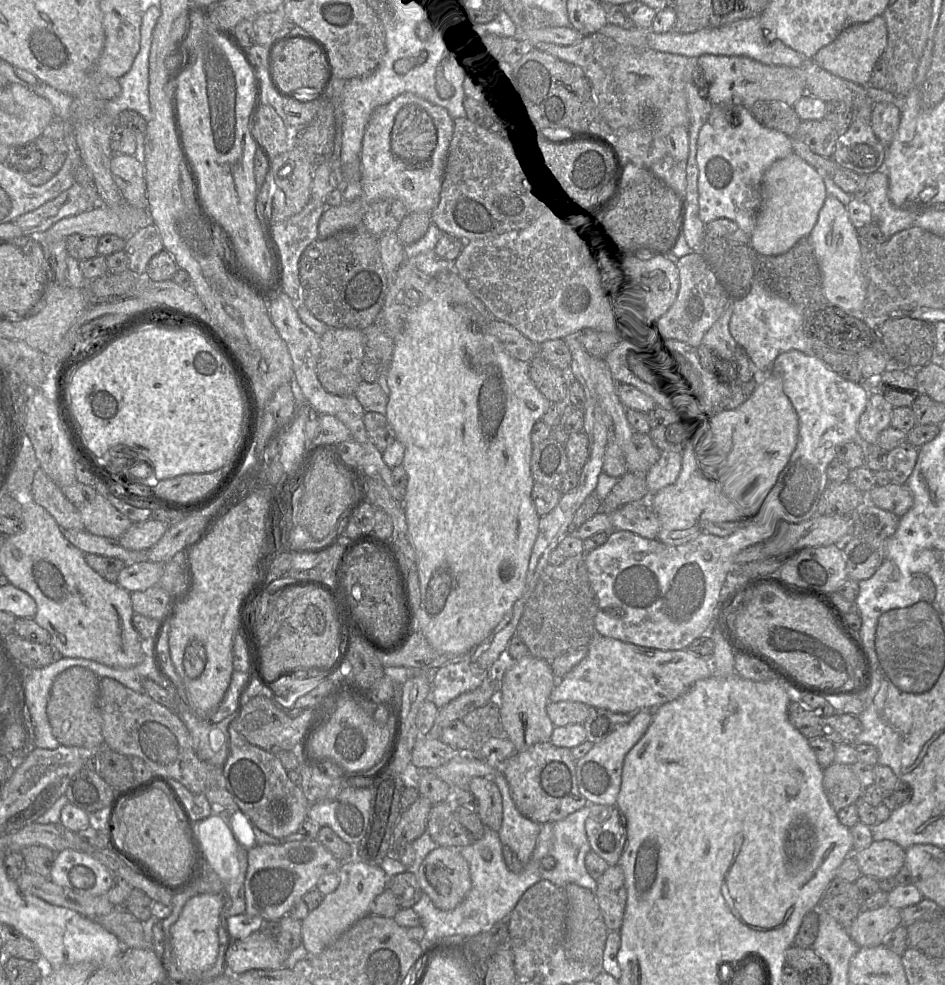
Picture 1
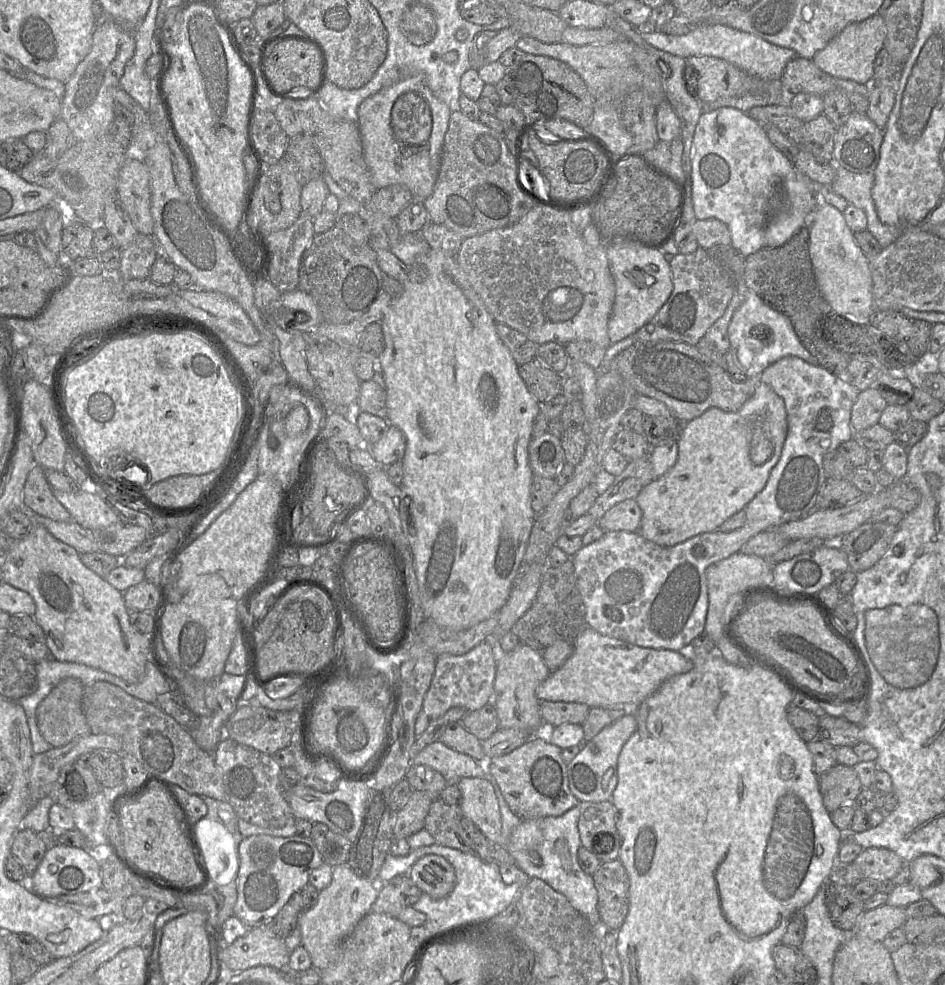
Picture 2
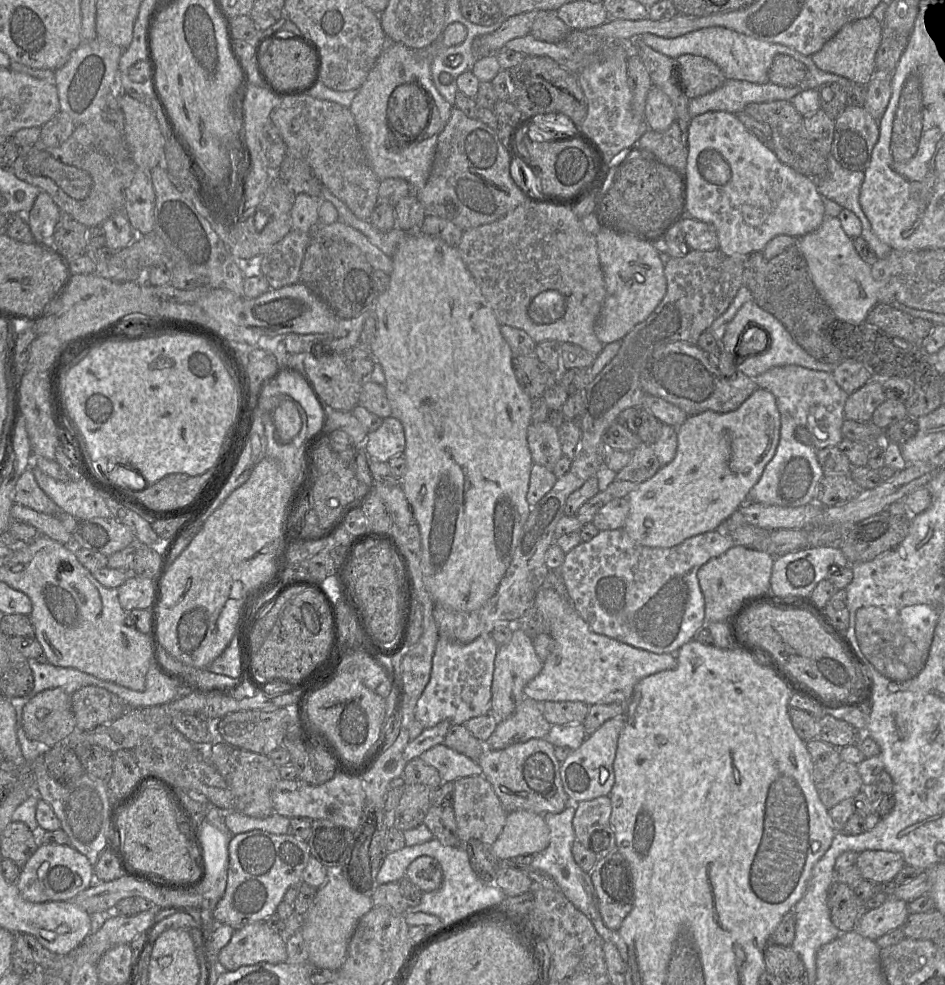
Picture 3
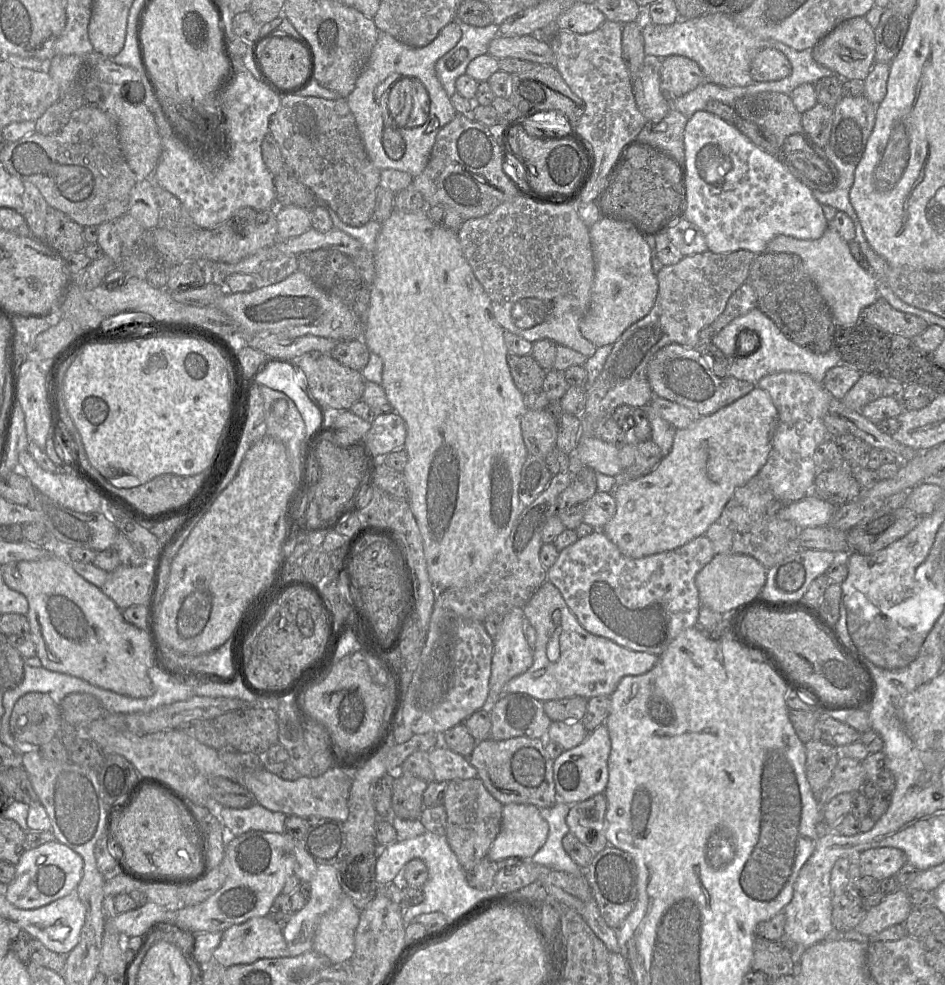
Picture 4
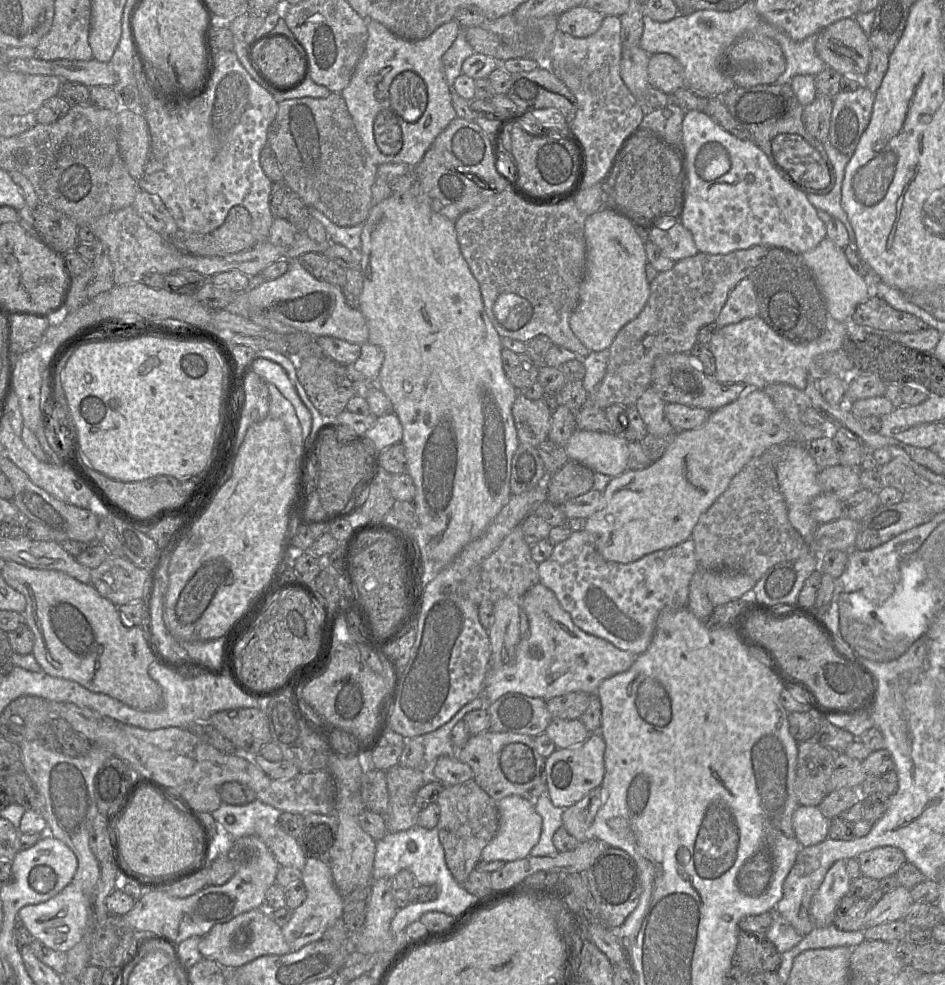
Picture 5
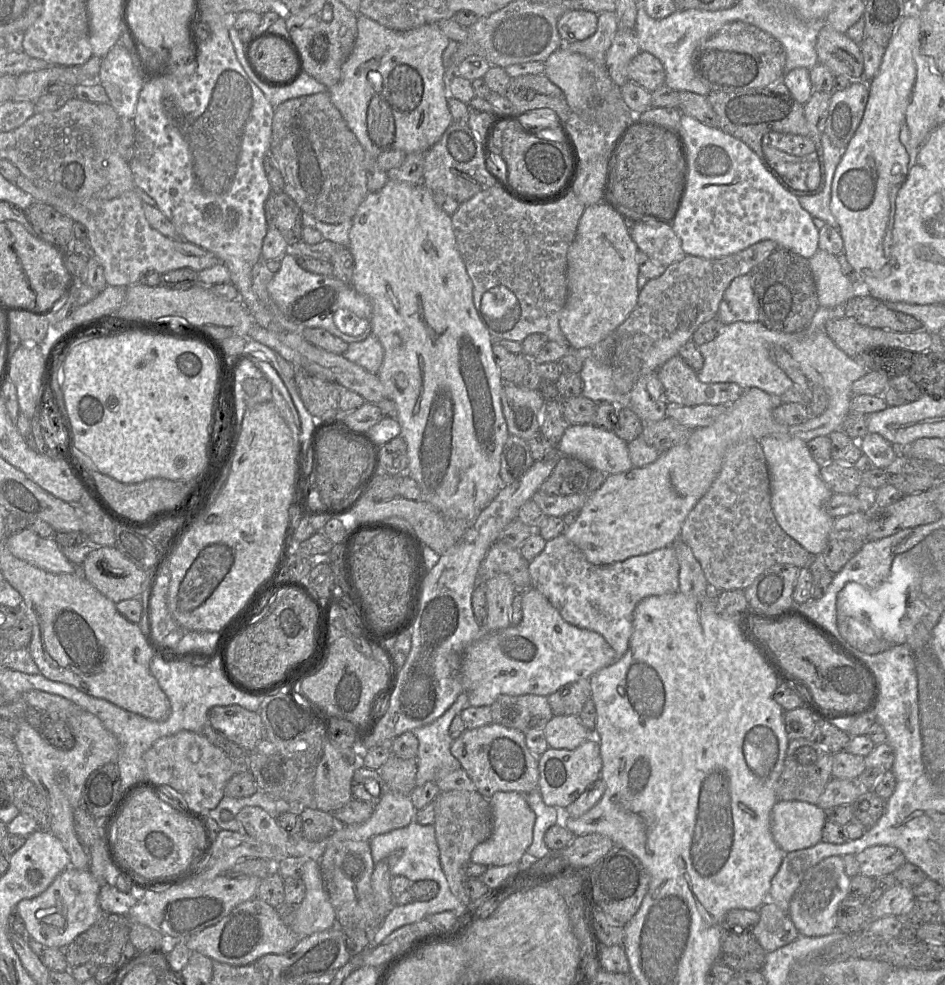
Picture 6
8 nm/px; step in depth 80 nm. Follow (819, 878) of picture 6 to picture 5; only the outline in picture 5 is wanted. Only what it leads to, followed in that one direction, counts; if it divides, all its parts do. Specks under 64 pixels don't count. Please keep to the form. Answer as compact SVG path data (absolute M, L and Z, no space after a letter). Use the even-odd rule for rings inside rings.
M837 860L829 868L812 898L809 914L816 927L832 924L835 909L841 898L850 893L851 880L846 871L846 861Z

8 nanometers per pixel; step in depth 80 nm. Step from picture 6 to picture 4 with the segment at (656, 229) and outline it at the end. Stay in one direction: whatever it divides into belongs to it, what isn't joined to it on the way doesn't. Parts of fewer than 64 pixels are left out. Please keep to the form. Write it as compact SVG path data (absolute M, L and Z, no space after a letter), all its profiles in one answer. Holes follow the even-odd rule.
M685 218L668 229L666 234L684 257L708 251L703 232Z

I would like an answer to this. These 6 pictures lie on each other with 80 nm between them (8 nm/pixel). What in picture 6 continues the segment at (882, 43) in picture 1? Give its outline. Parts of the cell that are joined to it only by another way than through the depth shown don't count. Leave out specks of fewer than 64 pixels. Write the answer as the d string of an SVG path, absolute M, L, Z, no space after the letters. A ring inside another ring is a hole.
M825 24L819 31L816 50L819 62L830 68L835 75L846 75L852 80L864 78L864 63L860 44L850 39L846 33L840 33Z

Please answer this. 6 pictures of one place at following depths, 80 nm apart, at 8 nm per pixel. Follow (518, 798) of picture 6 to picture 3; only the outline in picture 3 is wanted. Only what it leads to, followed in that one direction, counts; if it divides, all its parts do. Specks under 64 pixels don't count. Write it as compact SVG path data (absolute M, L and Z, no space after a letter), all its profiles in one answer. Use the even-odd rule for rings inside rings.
M518 810L508 812L504 827L491 846L499 859L511 859L520 855L537 854L550 841L550 829L542 815Z

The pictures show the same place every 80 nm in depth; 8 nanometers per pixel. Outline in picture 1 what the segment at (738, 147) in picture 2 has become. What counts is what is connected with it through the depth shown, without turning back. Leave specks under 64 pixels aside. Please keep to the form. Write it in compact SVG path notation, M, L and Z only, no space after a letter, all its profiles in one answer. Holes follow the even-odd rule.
M713 105L707 122L699 132L697 142L699 218L705 224L719 218L727 218L737 223L746 234L751 235L761 204L764 173L775 161L791 153L792 138L763 125L753 116L751 109L742 105Z

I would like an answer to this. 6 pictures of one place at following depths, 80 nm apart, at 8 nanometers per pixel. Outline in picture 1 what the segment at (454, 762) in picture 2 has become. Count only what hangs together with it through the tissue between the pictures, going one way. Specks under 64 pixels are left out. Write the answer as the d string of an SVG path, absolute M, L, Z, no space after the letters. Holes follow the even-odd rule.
M419 737L412 751L411 764L419 770L435 769L461 755L440 739Z

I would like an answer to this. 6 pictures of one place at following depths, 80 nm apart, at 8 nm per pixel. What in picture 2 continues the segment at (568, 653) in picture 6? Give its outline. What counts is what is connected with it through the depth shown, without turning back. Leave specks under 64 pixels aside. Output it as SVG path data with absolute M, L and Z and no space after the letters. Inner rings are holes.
M587 627L573 643L571 656L538 686L536 696L540 701L579 702L590 708L627 705L633 712L664 681L692 668L693 661L678 651L640 647Z

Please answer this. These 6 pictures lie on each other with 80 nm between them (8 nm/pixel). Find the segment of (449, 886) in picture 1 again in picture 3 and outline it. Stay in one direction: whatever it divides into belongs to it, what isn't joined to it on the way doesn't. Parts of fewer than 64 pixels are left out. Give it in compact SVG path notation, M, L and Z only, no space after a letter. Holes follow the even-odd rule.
M421 856L408 866L405 878L422 892L432 892L441 886L443 873L437 860L429 856Z

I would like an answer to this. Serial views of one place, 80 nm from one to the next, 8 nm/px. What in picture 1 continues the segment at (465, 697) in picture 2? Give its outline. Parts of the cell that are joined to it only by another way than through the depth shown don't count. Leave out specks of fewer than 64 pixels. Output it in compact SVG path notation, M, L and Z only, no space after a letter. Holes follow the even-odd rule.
M471 661L446 663L432 674L429 699L441 709L462 693L479 687L487 674L487 670Z

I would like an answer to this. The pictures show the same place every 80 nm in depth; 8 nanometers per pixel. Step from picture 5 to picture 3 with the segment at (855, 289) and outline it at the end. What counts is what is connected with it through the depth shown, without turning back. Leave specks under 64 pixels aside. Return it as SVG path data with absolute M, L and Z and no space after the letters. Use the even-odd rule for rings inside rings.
M826 216L819 228L801 237L775 236L762 253L766 258L772 258L793 245L803 253L812 280L835 318L851 324L864 323L868 312L878 303L877 284L871 266L855 250L852 238L843 230L838 216Z

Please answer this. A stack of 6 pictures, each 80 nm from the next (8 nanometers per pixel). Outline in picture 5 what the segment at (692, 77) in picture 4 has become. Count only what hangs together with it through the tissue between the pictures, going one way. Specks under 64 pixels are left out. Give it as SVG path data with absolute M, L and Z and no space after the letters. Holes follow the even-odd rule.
M670 54L650 55L648 80L651 87L666 95L673 94L684 87L684 69L680 62Z

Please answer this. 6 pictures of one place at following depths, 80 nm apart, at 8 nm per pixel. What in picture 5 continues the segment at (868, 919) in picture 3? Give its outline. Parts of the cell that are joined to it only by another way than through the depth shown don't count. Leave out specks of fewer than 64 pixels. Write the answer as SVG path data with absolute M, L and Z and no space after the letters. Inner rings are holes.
M899 885L883 894L880 901L869 910L865 917L864 928L902 920L913 903L910 889Z

